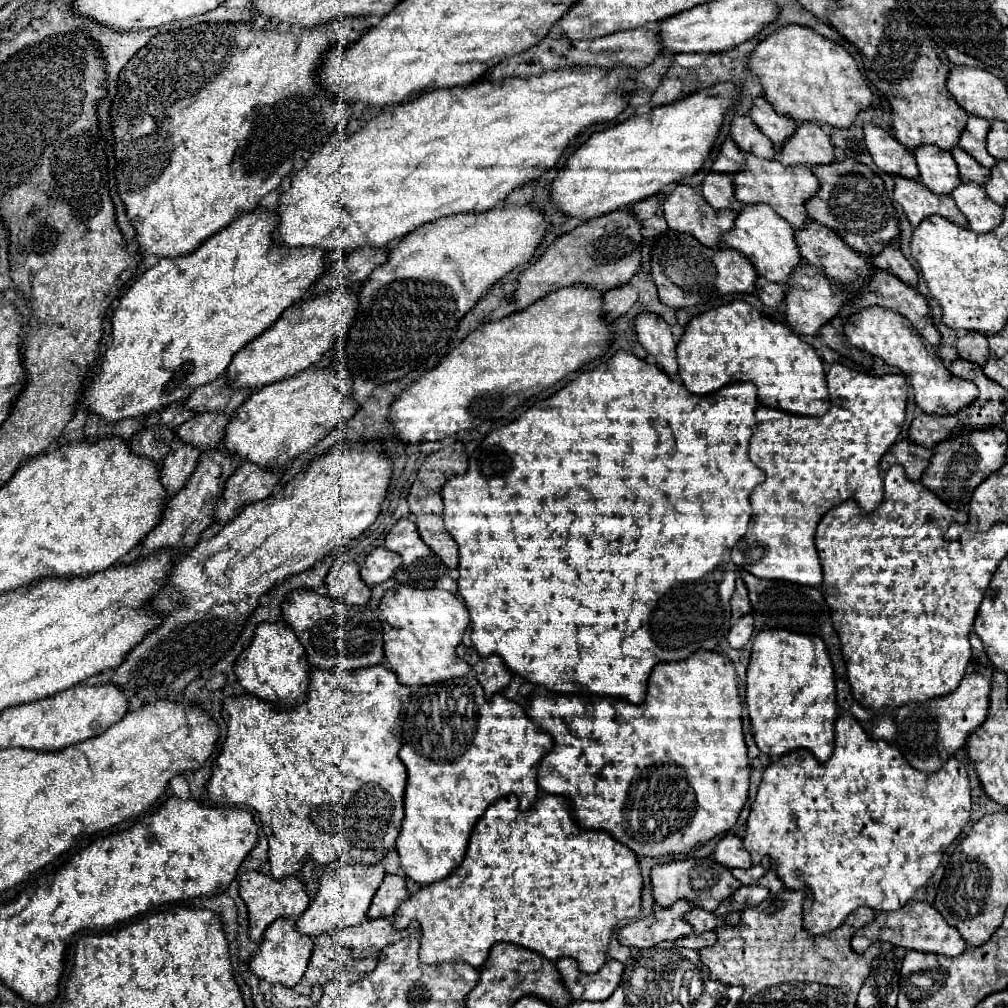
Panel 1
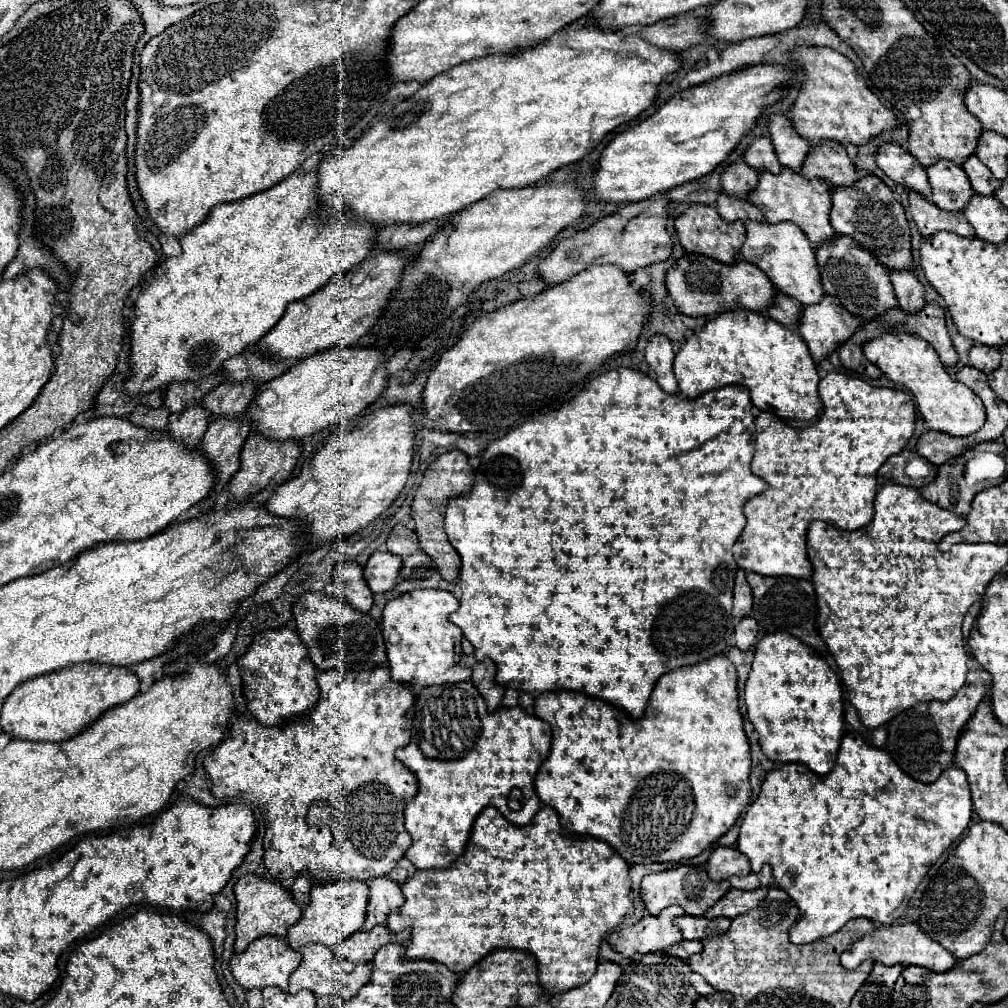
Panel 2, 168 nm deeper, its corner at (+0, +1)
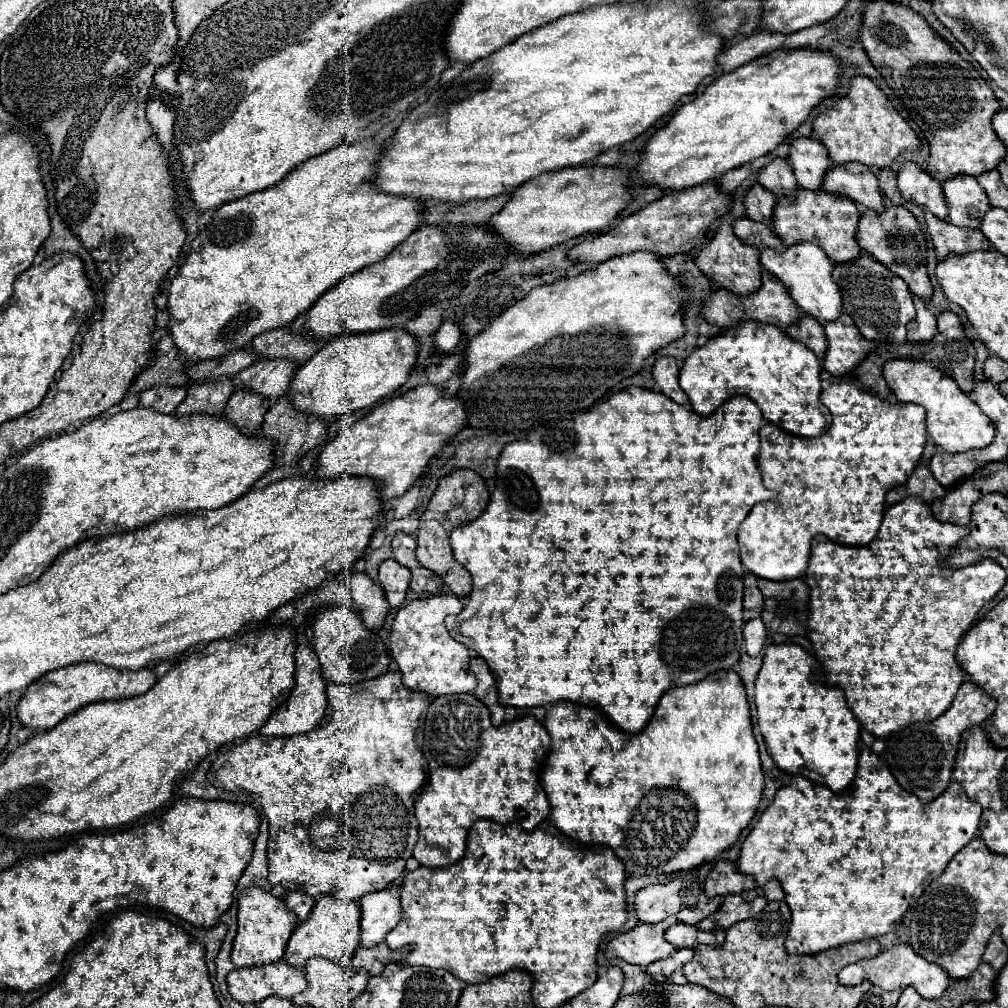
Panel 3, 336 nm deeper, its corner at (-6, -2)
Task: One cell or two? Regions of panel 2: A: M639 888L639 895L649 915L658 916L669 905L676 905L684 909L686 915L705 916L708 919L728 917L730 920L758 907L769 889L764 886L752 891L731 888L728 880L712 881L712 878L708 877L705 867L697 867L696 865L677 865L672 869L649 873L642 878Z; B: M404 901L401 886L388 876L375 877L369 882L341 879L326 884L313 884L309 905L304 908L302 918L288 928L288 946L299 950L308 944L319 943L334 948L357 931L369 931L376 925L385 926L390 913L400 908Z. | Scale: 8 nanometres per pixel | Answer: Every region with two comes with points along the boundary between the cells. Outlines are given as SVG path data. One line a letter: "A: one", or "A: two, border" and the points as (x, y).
A: two, border (731, 888), (717, 901), (705, 915)
B: two, border (368, 882), (366, 906), (363, 929)

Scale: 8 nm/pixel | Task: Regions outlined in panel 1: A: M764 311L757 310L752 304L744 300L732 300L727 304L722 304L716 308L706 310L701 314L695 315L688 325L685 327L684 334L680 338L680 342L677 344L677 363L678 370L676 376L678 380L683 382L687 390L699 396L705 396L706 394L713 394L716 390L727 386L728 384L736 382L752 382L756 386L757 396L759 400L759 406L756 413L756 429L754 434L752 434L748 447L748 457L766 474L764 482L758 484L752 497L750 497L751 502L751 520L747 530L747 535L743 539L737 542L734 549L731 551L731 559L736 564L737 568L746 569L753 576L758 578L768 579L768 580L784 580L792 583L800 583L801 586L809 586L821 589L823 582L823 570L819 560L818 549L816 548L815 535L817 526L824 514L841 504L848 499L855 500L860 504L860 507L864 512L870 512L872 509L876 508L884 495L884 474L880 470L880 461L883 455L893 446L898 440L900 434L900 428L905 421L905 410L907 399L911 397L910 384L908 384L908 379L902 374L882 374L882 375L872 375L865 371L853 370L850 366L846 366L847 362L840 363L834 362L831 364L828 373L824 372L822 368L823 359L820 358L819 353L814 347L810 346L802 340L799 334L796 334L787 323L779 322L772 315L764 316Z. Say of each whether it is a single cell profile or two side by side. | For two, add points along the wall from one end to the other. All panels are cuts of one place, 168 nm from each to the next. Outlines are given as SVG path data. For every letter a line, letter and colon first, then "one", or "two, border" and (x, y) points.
A: two, border (826, 373), (825, 385), (829, 407), (822, 415), (797, 416), (776, 407), (759, 405)

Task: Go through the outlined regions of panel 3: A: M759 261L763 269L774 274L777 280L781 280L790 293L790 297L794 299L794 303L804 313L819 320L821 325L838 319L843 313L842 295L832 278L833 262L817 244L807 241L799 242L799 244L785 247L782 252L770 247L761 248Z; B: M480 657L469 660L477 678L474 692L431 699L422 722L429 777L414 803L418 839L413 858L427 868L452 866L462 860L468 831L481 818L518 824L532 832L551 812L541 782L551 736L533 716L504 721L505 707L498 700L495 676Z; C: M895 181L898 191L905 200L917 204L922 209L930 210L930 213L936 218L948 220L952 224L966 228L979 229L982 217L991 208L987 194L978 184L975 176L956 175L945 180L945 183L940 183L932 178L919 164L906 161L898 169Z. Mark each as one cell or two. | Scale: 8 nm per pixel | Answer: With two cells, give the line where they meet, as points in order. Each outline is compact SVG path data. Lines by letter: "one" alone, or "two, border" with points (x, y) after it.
A: one
B: two, border (472, 693), (488, 708), (490, 721), (495, 726), (501, 724), (503, 720)
C: two, border (942, 183), (941, 188), (947, 207), (948, 219)

